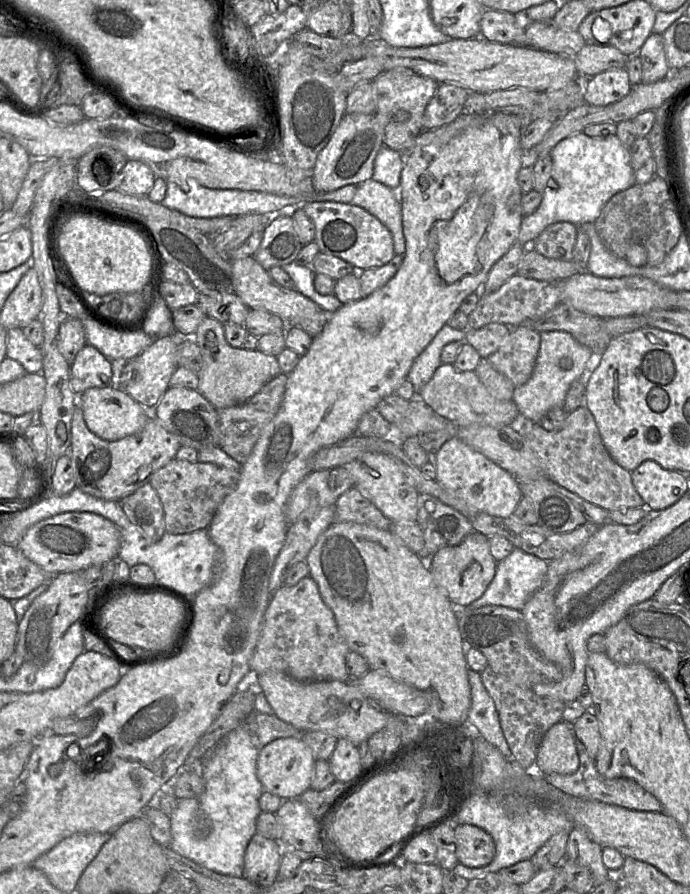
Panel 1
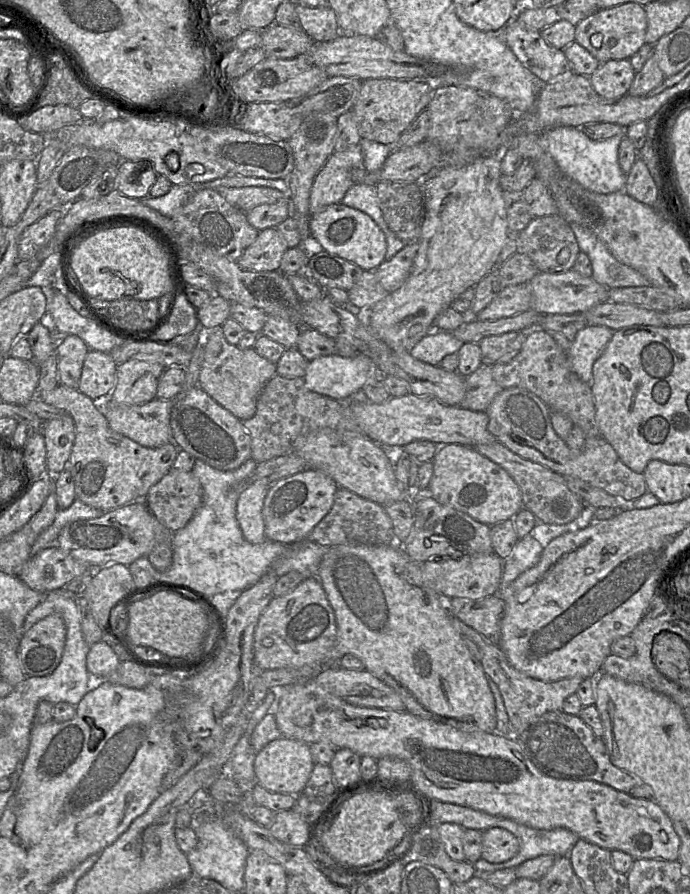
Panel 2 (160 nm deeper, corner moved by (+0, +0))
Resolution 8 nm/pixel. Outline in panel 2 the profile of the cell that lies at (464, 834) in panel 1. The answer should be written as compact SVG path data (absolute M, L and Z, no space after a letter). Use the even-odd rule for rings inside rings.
M499 827L489 828L482 831L481 858L489 863L502 863L517 854L519 840L517 837Z

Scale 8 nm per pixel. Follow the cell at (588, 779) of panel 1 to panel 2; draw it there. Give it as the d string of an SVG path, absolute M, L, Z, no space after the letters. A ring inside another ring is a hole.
M563 711L546 712L532 719L516 741L531 763L548 777L572 781L595 781L635 798L651 799L650 787L635 775L614 766L610 762L602 738L595 736L578 716Z

